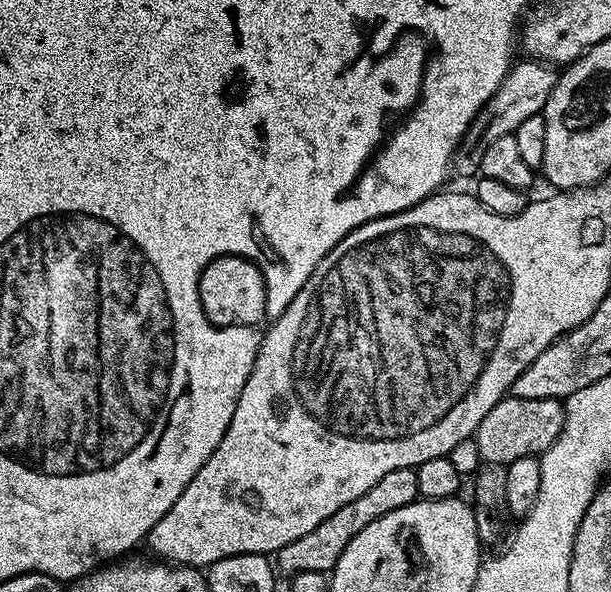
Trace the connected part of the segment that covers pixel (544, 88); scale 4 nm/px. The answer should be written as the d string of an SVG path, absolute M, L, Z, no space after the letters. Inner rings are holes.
M539 61L517 62L504 84L490 97L490 101L484 103L484 108L474 117L474 121L468 126L468 132L461 139L459 147L454 156L454 171L460 175L475 176L480 170L482 153L498 137L515 135L518 125L529 117L541 114L546 101L550 101L550 93L554 89L558 78L558 71L555 66Z

